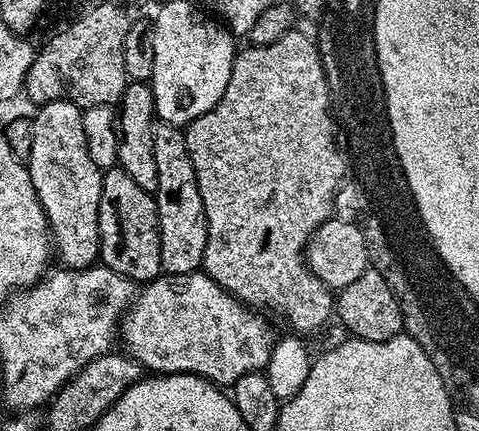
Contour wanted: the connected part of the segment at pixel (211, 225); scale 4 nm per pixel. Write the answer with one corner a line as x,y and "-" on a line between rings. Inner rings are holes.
292,29
271,44
245,45
242,51
240,48
233,56
231,81
227,81
227,89
223,89
223,97
219,97
219,101
210,111
195,117
184,128
187,153
191,157
191,165
195,165
195,177
199,181
199,197
203,197
203,209
207,217
207,245
203,264
205,274
211,276
224,291
232,293
246,307
264,309
266,312
274,311
279,318
285,319
290,332
301,337
307,336
308,331
319,330
328,321
329,315
331,319
335,311
334,292
326,287
323,281
319,281
319,277
310,273
307,262
309,238
334,214
333,198
336,197
337,186
345,175
345,163
347,167
347,159
343,151
341,156
340,149
333,144
333,121
335,125
334,116
331,114
328,81
318,44
313,37
304,36
299,30

